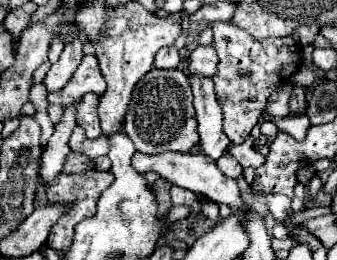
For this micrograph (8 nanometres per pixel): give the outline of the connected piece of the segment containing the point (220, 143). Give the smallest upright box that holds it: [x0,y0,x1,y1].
[188,74,232,160]

